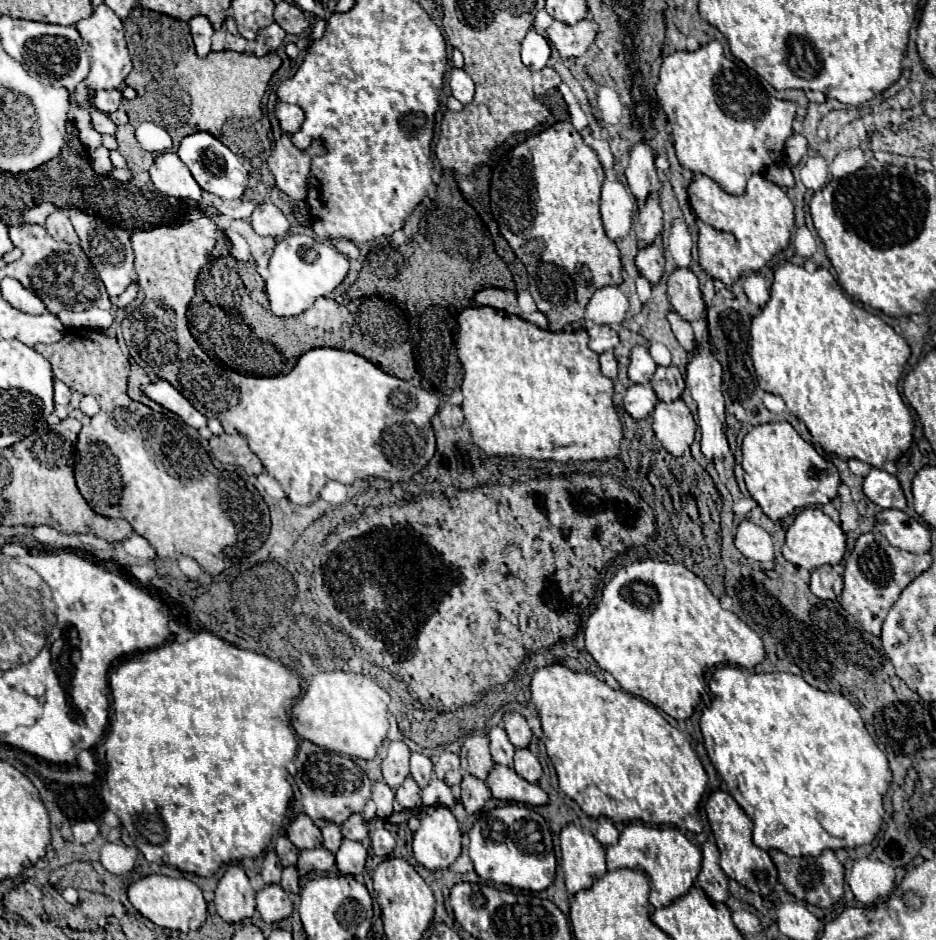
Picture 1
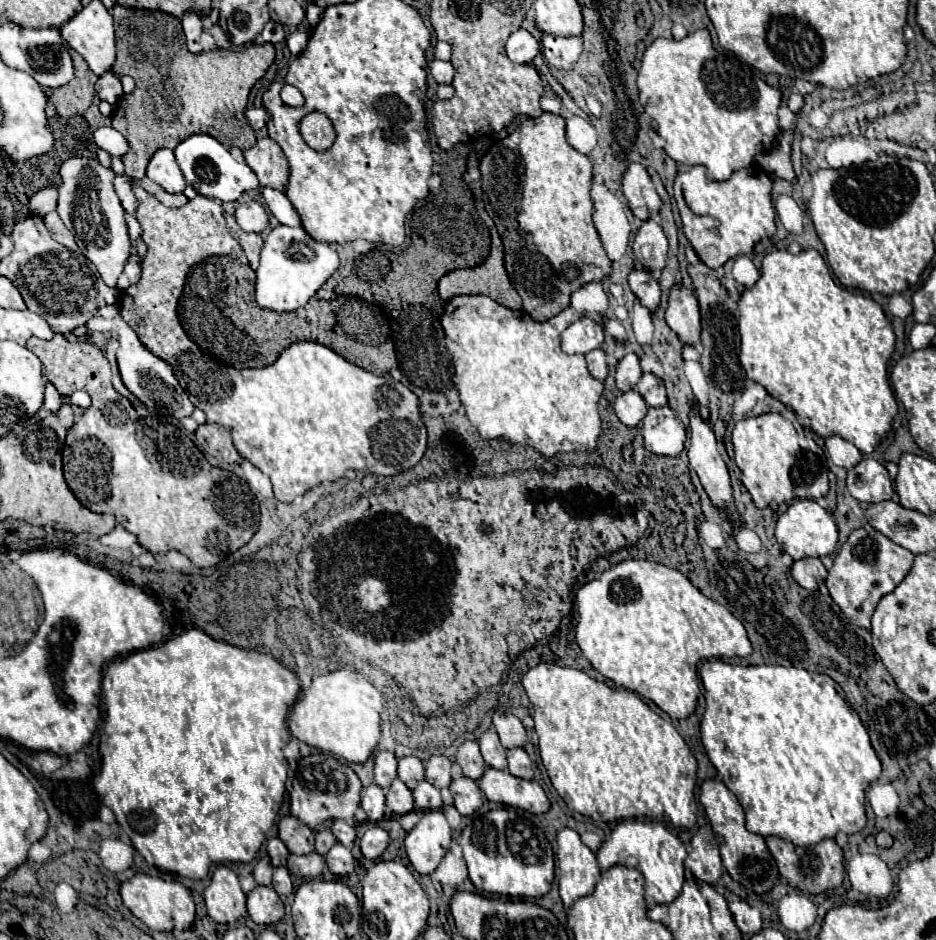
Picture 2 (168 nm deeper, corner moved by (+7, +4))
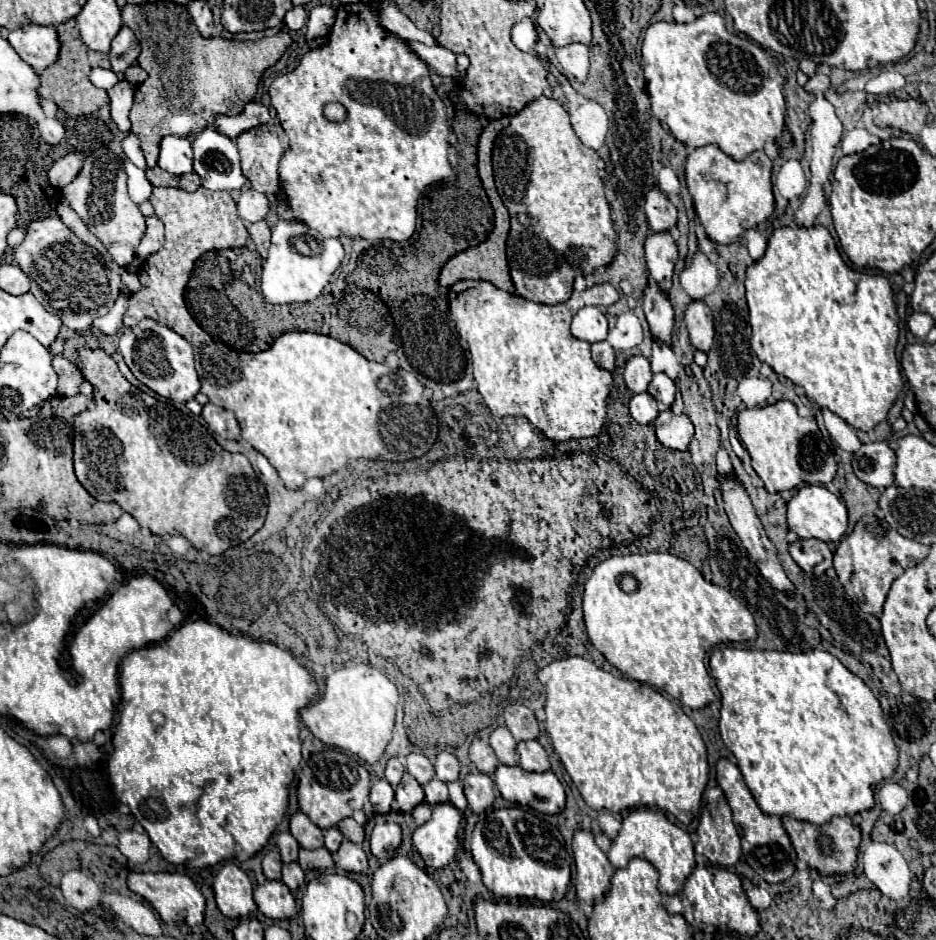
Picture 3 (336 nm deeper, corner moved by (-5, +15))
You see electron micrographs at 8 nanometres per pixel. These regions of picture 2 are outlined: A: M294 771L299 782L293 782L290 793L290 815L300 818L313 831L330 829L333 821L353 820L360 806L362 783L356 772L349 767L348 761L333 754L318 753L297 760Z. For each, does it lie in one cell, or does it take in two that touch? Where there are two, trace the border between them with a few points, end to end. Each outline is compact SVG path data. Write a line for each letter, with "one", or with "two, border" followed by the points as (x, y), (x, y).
A: one

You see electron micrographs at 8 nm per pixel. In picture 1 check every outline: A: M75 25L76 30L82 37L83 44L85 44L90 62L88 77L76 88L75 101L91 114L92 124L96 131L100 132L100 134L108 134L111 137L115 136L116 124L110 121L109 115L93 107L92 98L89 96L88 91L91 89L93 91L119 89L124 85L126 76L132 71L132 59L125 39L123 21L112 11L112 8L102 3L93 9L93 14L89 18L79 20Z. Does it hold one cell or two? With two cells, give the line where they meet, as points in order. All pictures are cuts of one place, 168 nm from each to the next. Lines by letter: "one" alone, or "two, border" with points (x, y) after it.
A: one

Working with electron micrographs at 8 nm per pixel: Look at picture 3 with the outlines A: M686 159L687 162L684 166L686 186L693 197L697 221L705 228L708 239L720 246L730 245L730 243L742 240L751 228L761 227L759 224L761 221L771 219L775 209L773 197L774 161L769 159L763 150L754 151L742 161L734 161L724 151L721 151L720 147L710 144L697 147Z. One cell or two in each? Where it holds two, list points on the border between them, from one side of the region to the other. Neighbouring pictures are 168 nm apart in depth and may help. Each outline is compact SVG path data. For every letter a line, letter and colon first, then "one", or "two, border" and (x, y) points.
A: one

